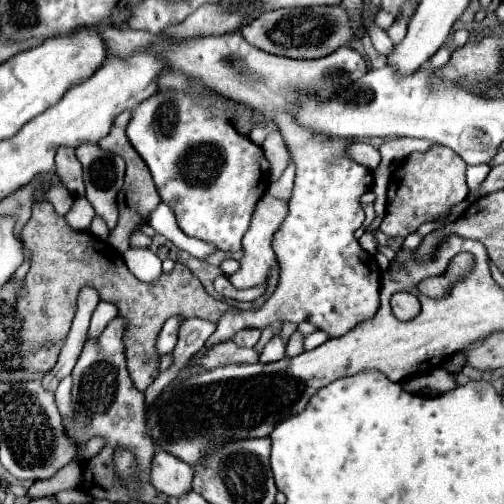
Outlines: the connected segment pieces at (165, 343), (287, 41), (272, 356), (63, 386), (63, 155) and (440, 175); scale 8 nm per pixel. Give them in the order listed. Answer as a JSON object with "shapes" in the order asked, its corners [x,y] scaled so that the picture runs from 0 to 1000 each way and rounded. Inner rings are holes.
{"shapes":[[[[341,629],[325,641],[321,657],[313,661],[313,673],[310,673],[310,692],[317,704],[329,704],[329,700],[341,700],[345,685],[349,685],[349,657],[353,657],[353,641],[357,641],[357,629]]],[[[635,10],[599,18],[548,18],[528,22],[500,46],[480,54],[484,77],[532,105],[579,117],[635,117],[663,105],[671,93],[690,89],[706,73],[706,50],[675,10]]],[[[548,665],[528,681],[524,696],[516,700],[516,716],[536,720],[536,716],[548,716],[548,712],[560,712],[560,708],[567,708],[567,685],[563,685],[560,669]]],[[[131,748],[127,756],[119,756],[107,788],[111,788],[111,804],[115,804],[115,815],[123,819],[127,831],[143,831],[147,827],[147,815],[139,808],[139,768],[143,768],[143,748]]],[[[119,292],[111,300],[111,343],[119,347],[127,371],[147,387],[167,387],[167,363],[163,363],[163,331],[159,319],[147,308],[143,292]]],[[[861,288],[845,304],[813,304],[778,339],[766,431],[754,446],[754,458],[762,458],[770,470],[806,470],[837,442],[889,427],[901,407],[925,395],[925,387],[925,323],[913,315],[913,308],[873,288]]]]}

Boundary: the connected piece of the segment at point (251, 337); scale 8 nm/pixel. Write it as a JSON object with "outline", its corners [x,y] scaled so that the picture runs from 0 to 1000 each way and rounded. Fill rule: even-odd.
{"outline":[[[500,649],[480,653],[460,669],[460,677],[476,688],[504,688],[512,681],[512,673],[516,673],[516,653],[500,653]]]}

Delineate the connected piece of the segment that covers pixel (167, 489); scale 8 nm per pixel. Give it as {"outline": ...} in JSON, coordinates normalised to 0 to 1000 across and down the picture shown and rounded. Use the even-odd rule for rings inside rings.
{"outline":[[[329,895],[310,899],[298,946],[302,962],[337,986],[361,986],[381,974],[381,927]]]}

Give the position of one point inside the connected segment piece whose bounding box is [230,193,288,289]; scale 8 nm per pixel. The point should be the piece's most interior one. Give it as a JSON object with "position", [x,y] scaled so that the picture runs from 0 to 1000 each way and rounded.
{"position":[514,512]}

